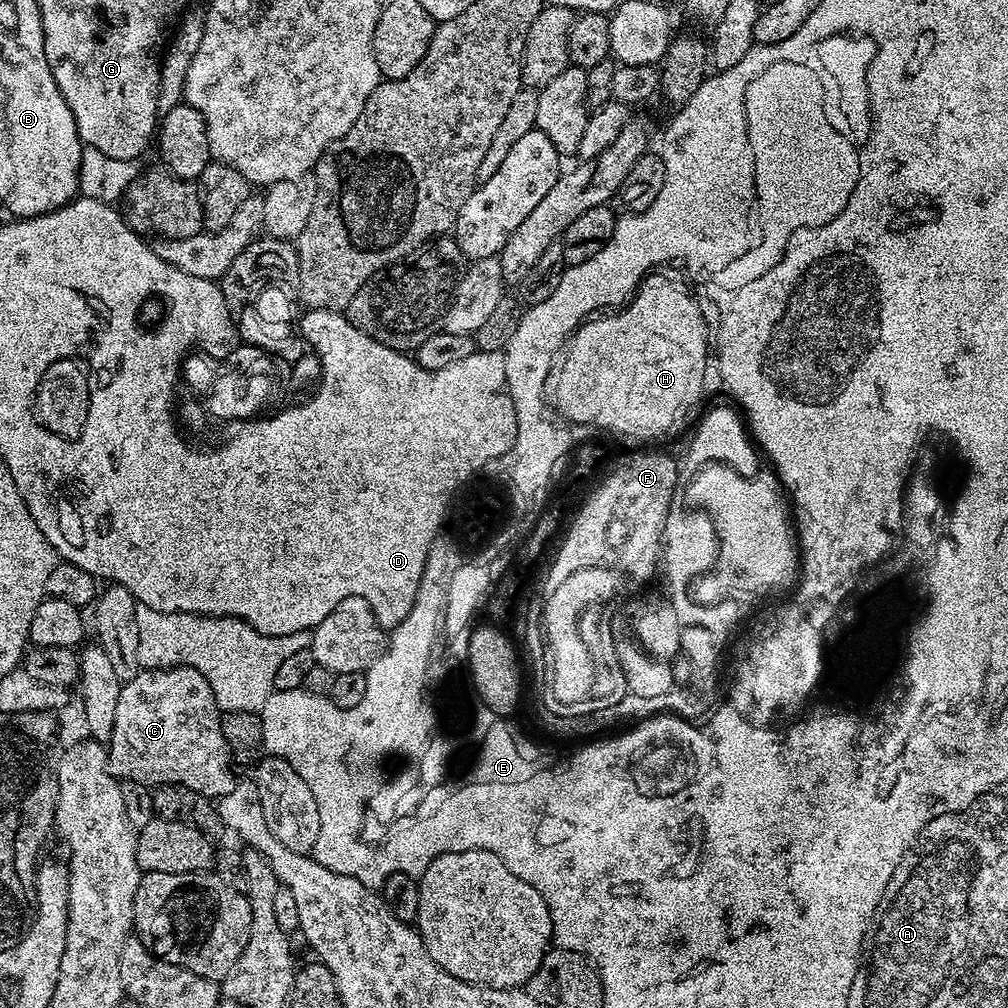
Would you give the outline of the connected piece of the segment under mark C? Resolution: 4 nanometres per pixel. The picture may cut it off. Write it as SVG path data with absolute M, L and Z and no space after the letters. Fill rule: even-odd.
M185 667L144 668L136 676L121 683L113 732L106 743L108 769L119 781L133 780L147 786L181 784L209 798L230 794L238 776L232 773L234 761L226 746L226 738L222 738L221 715L214 690L210 690L210 682L206 682L198 670Z

